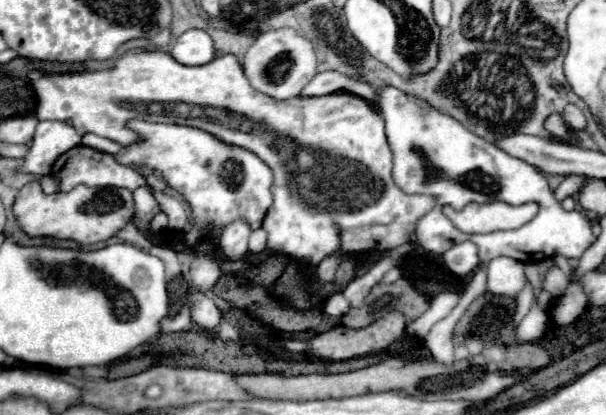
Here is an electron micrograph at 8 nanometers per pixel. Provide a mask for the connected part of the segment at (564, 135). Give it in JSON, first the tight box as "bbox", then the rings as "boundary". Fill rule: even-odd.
{"bbox":[546,113,570,141],"boundary":[[[554,113],[554,115],[548,117],[546,129],[548,129],[552,135],[556,135],[558,141],[568,141],[568,139],[570,139],[570,133],[568,133],[568,129],[566,129],[566,123],[564,123],[564,119],[562,119],[558,113]]]}

